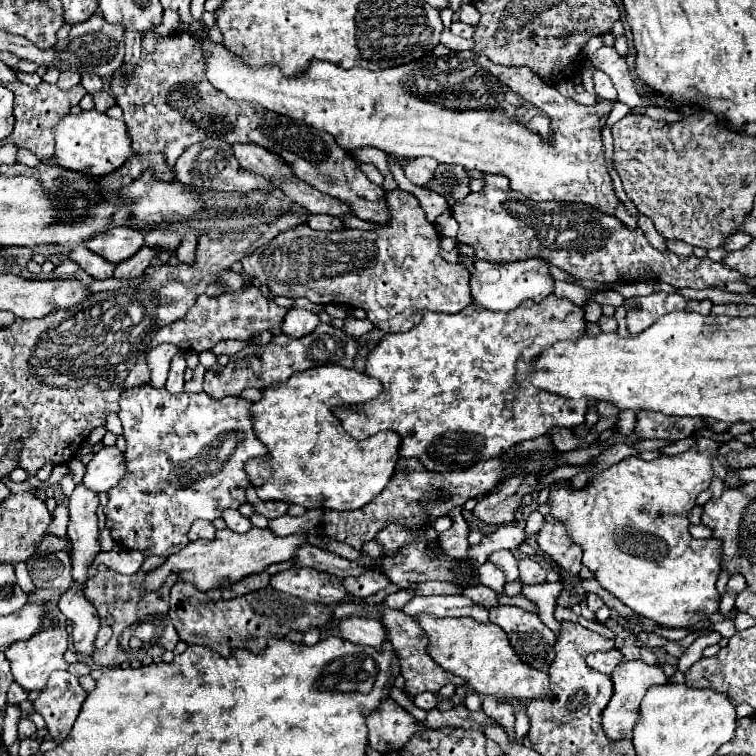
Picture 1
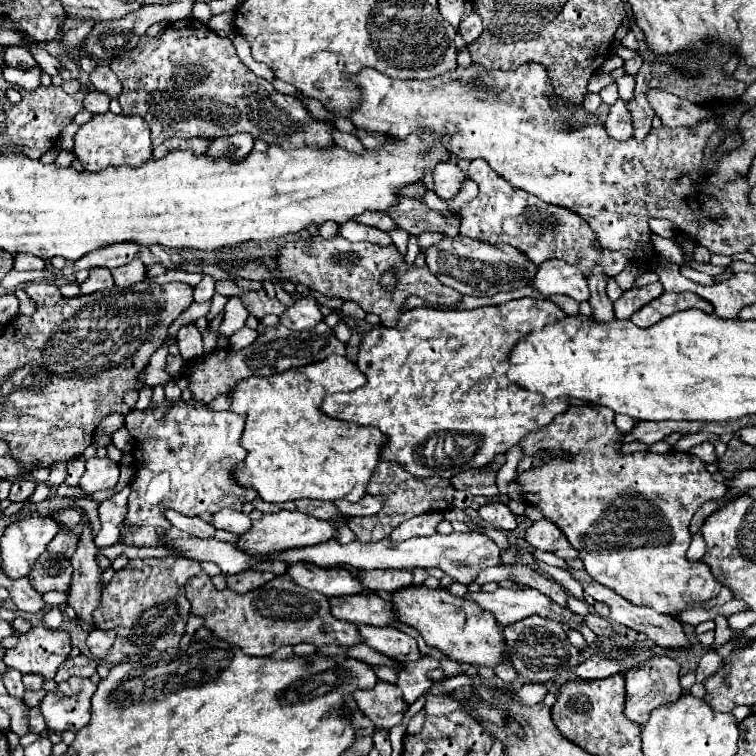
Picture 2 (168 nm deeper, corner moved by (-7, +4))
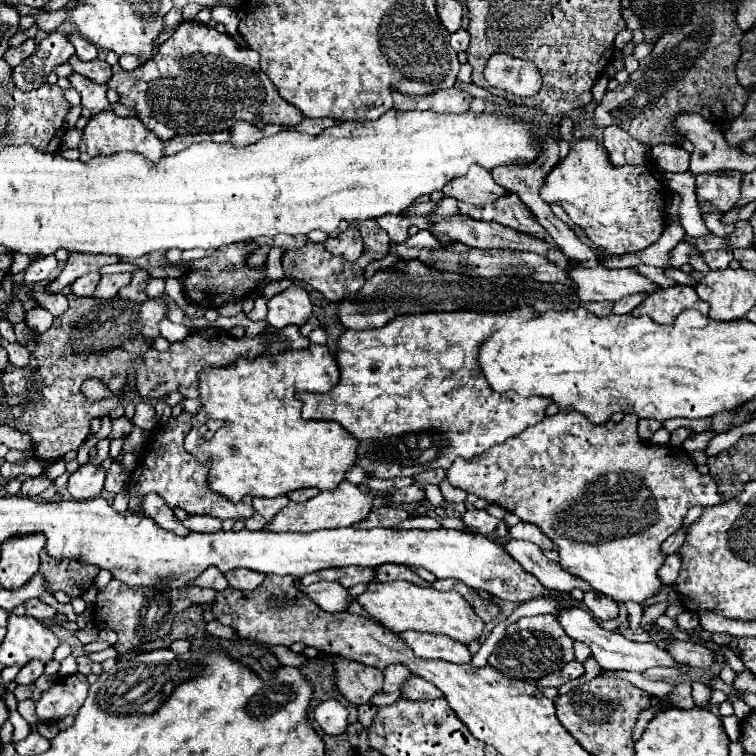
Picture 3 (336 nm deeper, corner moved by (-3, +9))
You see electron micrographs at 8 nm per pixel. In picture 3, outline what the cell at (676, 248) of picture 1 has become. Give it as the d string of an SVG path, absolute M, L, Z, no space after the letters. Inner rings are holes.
M712 250L712 252L704 252L702 258L710 268L728 268L734 256L730 250Z

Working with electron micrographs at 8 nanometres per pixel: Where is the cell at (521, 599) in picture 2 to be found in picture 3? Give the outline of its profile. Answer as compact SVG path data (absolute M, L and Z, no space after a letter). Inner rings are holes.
M564 608L556 614L556 620L562 624L564 632L574 638L574 640L580 640L584 644L590 646L596 662L604 668L604 670L632 670L632 672L644 672L652 666L676 666L684 672L684 666L678 664L674 658L670 658L668 652L664 652L662 648L658 648L656 644L652 642L646 642L646 644L640 644L640 642L632 642L632 640L626 640L622 634L618 632L608 632L604 630L598 620L584 608Z

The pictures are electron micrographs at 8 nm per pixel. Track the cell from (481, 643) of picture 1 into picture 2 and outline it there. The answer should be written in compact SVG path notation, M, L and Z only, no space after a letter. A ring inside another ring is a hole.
M410 585L404 587L400 591L392 593L392 611L396 611L396 619L408 627L414 627L422 639L426 641L426 645L440 649L442 653L446 653L452 661L458 663L468 663L468 665L482 665L482 667L494 667L498 665L504 657L506 657L506 645L504 645L504 637L496 625L496 619L490 615L490 611L484 611L480 605L470 603L464 597L452 595L448 589L430 589L426 585Z

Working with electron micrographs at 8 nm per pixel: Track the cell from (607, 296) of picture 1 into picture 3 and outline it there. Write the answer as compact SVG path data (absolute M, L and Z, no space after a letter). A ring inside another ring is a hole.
M630 294L630 296L624 296L624 298L620 298L620 300L614 302L612 312L614 312L614 314L628 314L628 312L632 312L644 298L646 298L646 294Z

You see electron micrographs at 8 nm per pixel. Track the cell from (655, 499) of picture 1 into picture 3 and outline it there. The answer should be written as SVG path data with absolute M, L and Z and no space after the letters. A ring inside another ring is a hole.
M562 408L558 414L554 416L546 416L540 424L528 426L522 434L508 438L506 442L492 446L490 450L486 450L484 454L472 458L472 460L464 460L464 458L456 458L456 462L450 466L450 470L446 472L446 480L456 486L462 488L468 494L476 494L478 498L490 500L494 504L504 506L506 510L514 512L516 516L520 516L520 520L524 522L532 522L536 526L540 526L540 530L544 530L544 534L556 542L558 552L560 552L560 564L564 570L568 570L574 576L584 578L592 588L596 588L598 592L606 594L608 598L616 600L616 602L646 602L650 598L654 598L660 590L662 590L662 580L658 576L658 570L662 568L666 554L662 552L662 542L674 534L680 526L682 526L682 518L686 516L686 512L696 506L696 504L718 504L722 498L718 494L718 486L712 480L712 476L704 476L696 470L694 460L690 458L690 454L684 448L676 448L676 446L656 446L652 442L642 442L638 436L639 417L636 414L626 414L620 422L604 422L604 424L594 424L590 422L582 412L574 410L574 408Z

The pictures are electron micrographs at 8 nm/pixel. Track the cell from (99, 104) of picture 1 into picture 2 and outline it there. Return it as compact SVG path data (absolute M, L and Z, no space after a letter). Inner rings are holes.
M98 65L96 71L90 73L90 83L96 91L102 91L106 95L110 95L112 99L120 95L122 87L120 87L120 81L116 79L114 71L108 67L108 65Z

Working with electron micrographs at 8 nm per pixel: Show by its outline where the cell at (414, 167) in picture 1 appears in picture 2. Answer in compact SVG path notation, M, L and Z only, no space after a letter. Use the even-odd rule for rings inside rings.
M440 163L434 169L434 187L436 195L440 199L452 199L460 193L462 183L468 179L468 175L454 163Z

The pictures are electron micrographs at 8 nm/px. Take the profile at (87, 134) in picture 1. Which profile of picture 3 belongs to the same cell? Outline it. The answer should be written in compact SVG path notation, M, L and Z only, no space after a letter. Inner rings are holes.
M98 112L94 114L88 124L84 126L84 134L82 134L82 140L80 140L80 160L88 162L90 158L94 156L102 156L102 154L116 154L116 152L122 152L122 150L130 150L130 152L140 152L144 154L148 160L156 162L160 160L164 154L162 154L162 148L164 144L148 130L144 128L144 124L136 118L136 116L116 116L114 112Z

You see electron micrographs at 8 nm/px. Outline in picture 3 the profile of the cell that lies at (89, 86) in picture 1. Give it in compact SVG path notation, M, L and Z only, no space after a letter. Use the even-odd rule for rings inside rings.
M70 34L70 38L72 38L72 44L74 44L74 48L76 48L76 56L78 56L80 60L86 62L86 60L94 60L94 58L98 56L96 46L90 44L88 40L80 40L78 34Z

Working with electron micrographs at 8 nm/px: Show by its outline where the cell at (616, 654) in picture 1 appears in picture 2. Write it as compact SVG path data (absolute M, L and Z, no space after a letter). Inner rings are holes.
M592 655L584 663L578 665L576 675L578 675L578 679L588 679L588 681L604 679L608 675L618 673L620 667L622 667L622 661L614 661L614 659L606 661L602 655Z

